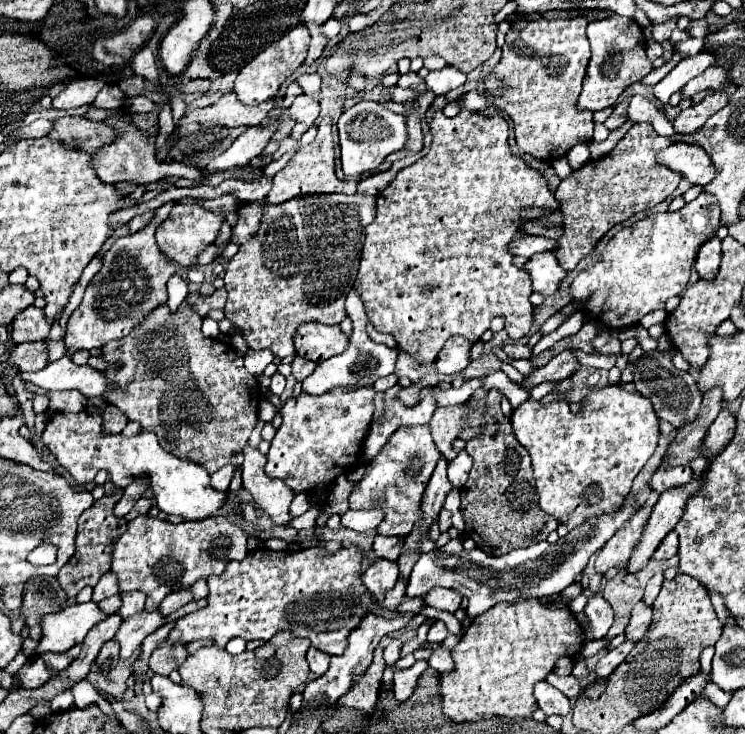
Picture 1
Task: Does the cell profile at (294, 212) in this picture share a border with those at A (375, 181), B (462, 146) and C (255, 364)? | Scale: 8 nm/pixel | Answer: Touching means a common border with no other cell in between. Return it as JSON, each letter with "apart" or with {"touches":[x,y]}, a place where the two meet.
{"A":{"touches":[367,193]},"B":{"touches":[364,240]},"C":{"touches":[265,348]}}

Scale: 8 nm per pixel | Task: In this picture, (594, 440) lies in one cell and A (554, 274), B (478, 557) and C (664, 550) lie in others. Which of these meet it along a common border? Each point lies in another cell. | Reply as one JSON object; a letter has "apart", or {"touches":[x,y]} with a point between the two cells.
{"A":"apart","B":{"touches":[602,512]},"C":"apart"}

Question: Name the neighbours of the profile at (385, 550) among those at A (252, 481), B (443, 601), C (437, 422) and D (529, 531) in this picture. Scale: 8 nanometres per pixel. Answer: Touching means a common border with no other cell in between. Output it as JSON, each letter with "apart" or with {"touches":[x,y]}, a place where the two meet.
{"A":"apart","B":"apart","C":"apart","D":"apart"}

